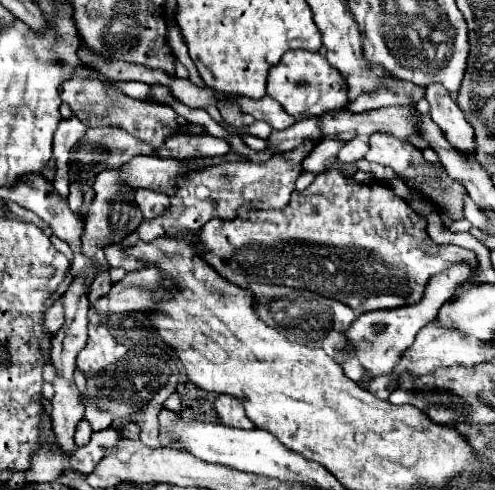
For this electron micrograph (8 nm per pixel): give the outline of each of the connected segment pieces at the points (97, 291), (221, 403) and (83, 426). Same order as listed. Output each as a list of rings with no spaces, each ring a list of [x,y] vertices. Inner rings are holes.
[[[100,272],[94,278],[94,282],[88,286],[88,300],[90,300],[90,304],[96,302],[100,296],[104,296],[110,290],[110,286],[112,286],[112,282],[110,282],[108,272]]]
[[[218,396],[214,402],[214,410],[216,410],[216,416],[222,424],[232,424],[234,428],[252,428],[254,426],[248,420],[248,416],[244,414],[242,404],[238,404],[230,396]]]
[[[82,420],[82,422],[76,426],[74,442],[76,442],[78,446],[84,446],[84,444],[90,442],[90,436],[92,436],[92,428],[90,428],[90,424],[88,424],[86,420]]]

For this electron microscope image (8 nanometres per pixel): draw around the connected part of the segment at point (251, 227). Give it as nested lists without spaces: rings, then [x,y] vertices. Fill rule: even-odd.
[[[340,170],[318,174],[304,192],[294,190],[290,204],[284,210],[240,208],[234,220],[224,220],[224,224],[218,218],[210,220],[200,230],[200,244],[204,246],[204,252],[200,252],[204,260],[226,280],[238,286],[260,282],[310,290],[354,308],[356,314],[418,302],[428,278],[456,262],[468,262],[472,278],[478,274],[476,254],[454,244],[436,244],[426,232],[426,220],[420,218],[402,198],[398,198],[388,184],[380,184],[376,180],[356,184],[354,178],[342,174]]]

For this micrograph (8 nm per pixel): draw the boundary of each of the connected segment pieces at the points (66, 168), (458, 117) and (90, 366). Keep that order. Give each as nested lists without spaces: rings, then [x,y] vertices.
[[[72,116],[70,120],[62,120],[56,134],[54,134],[54,160],[56,160],[56,174],[52,178],[52,186],[56,188],[56,192],[60,192],[60,196],[64,196],[64,200],[68,198],[68,174],[70,174],[70,150],[72,146],[78,144],[78,140],[82,140],[82,136],[86,134],[86,126]]]
[[[430,84],[426,88],[426,100],[430,102],[430,116],[436,126],[448,136],[448,142],[456,152],[474,152],[474,132],[466,122],[464,112],[450,98],[448,90],[440,84]]]
[[[90,308],[88,312],[88,342],[84,346],[84,350],[78,354],[78,368],[84,372],[86,378],[94,378],[98,376],[108,364],[120,360],[124,354],[128,352],[126,346],[120,346],[114,336],[112,336],[112,328],[108,326],[108,316],[100,316],[98,312],[94,312]]]

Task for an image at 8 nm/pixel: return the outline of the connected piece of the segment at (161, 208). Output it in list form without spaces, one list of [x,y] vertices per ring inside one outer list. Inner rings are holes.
[[[140,188],[140,190],[134,192],[134,198],[136,198],[136,204],[142,210],[146,220],[164,214],[170,206],[170,198],[164,192],[154,192],[154,190],[142,190]]]

